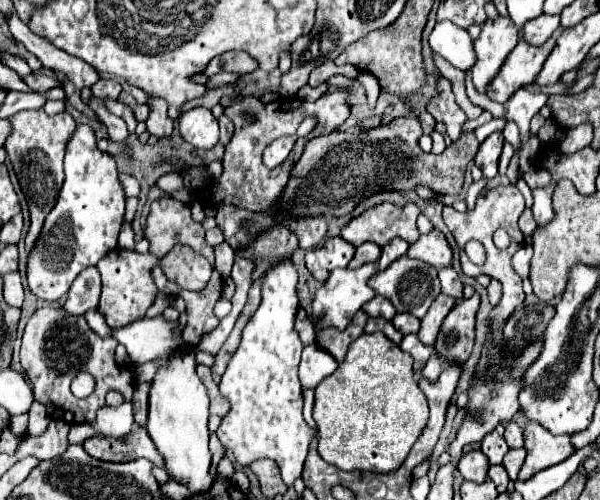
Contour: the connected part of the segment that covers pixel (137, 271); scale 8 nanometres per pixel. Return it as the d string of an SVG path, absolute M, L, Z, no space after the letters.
M112 250L104 260L100 260L98 270L102 274L102 298L98 310L106 316L108 326L122 328L134 320L140 320L156 298L156 284L152 280L152 268L158 264L158 258L152 254L138 254L134 250Z

